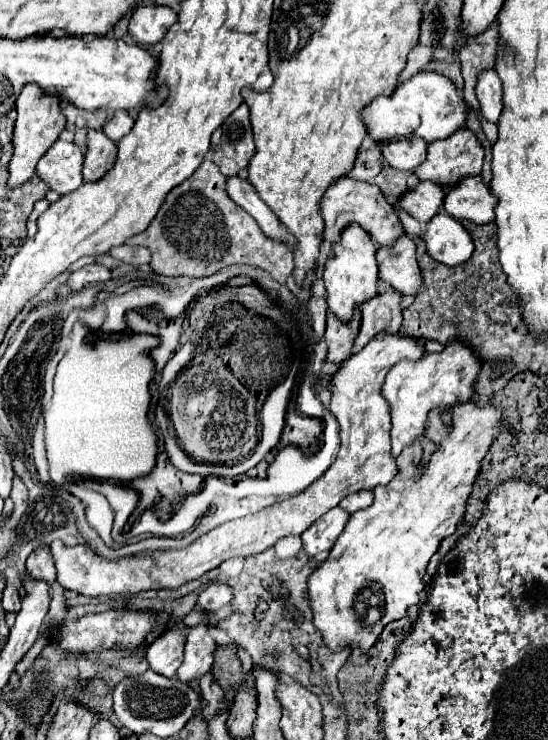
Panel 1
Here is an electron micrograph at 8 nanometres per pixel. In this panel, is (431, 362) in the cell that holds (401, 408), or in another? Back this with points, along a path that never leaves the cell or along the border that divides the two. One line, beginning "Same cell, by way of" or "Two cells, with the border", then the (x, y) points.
Same cell, by way of (416, 385)

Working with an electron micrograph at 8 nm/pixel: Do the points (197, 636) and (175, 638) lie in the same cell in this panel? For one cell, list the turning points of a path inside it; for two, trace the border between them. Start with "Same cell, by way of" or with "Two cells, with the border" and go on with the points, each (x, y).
Two cells, with the border (176, 677), (175, 674), (177, 673), (177, 670), (180, 668), (180, 665), (182, 664), (184, 658), (184, 649), (188, 629)

